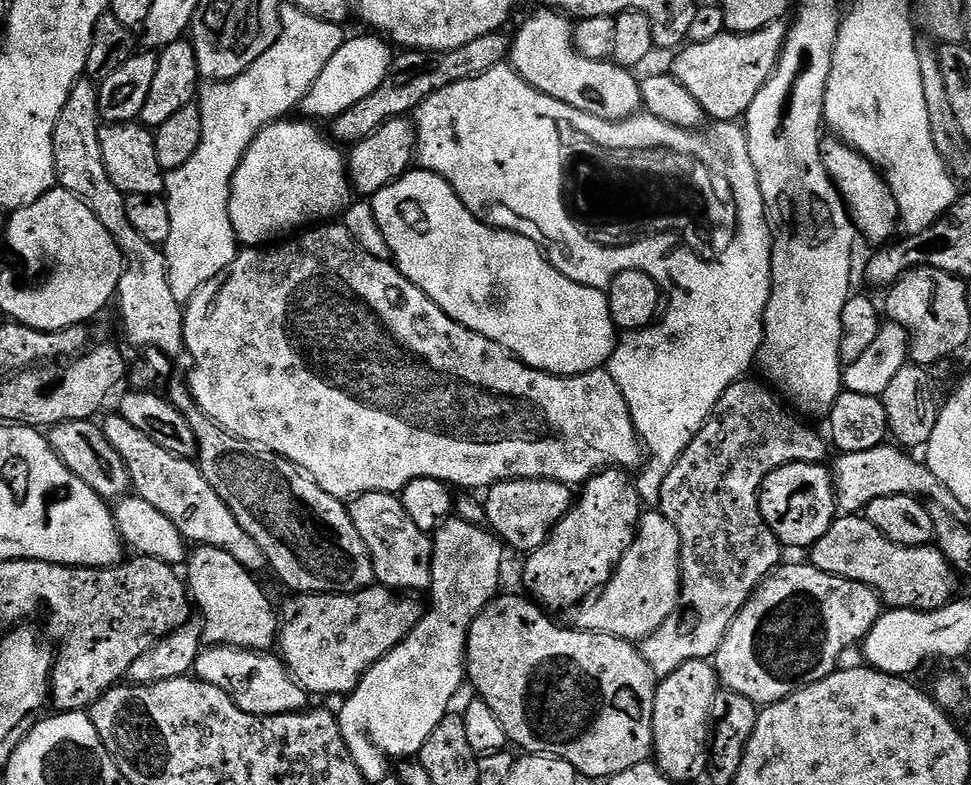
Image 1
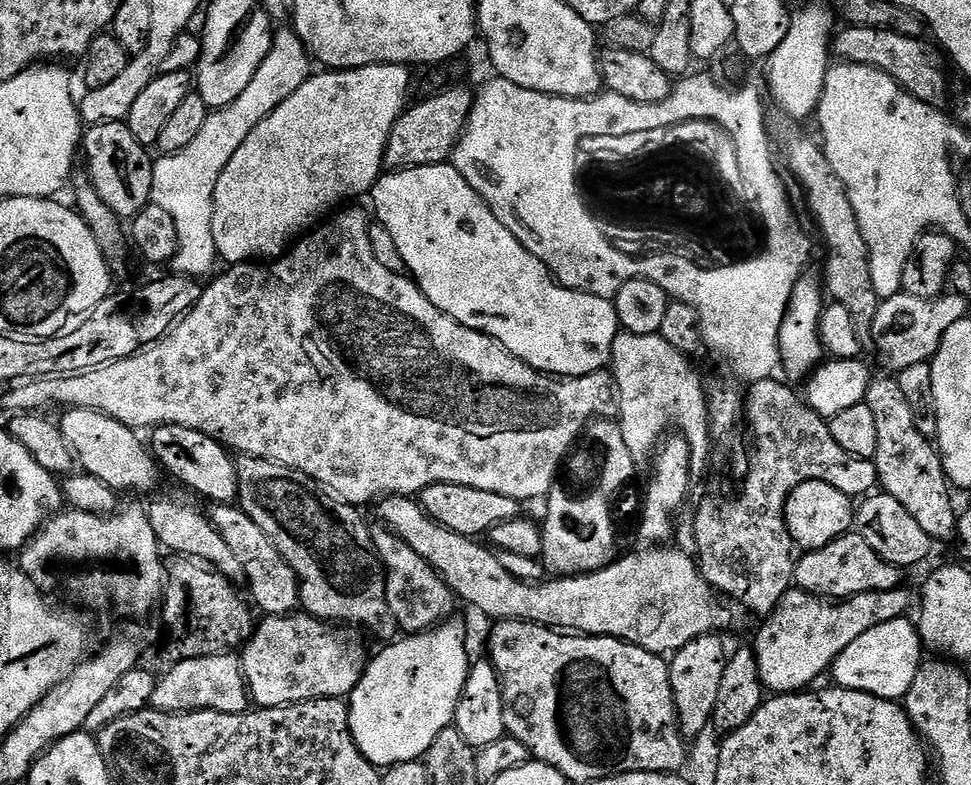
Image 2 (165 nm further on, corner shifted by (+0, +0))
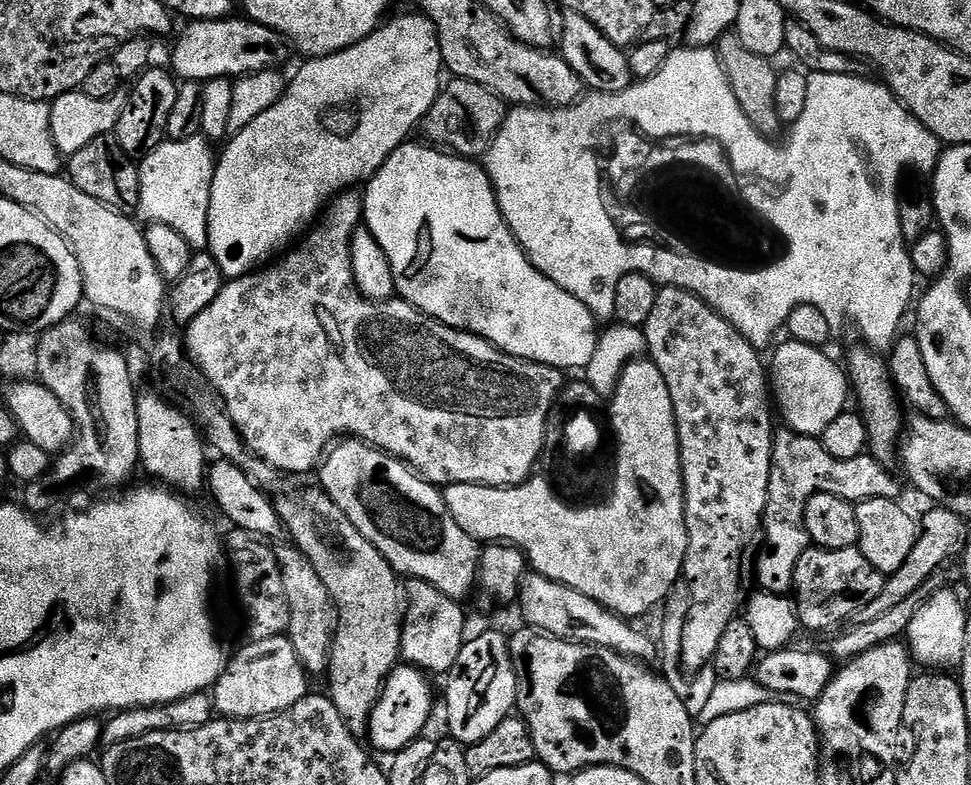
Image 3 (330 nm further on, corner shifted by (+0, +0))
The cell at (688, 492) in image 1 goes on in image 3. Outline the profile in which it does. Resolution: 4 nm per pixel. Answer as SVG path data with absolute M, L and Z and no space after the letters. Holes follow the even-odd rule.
M789 430L775 433L772 442L772 469L768 501L762 521L764 549L756 560L756 580L761 589L773 596L783 596L793 591L790 558L795 558L809 547L808 532L804 528L806 502L816 492L834 494L843 500L859 502L899 497L900 484L888 473L889 469L876 461L876 457L865 454L858 458L839 460L826 454L823 443L815 436L803 436Z

